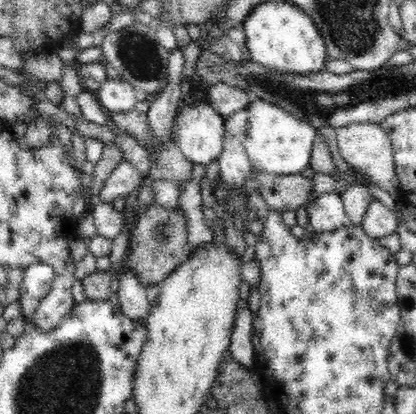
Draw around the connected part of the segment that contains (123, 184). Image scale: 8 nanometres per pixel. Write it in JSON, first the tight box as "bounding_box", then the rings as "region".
{"bounding_box":[98,161,142,203],"region":[[[121,161],[117,168],[114,168],[105,182],[98,187],[100,200],[112,203],[117,198],[127,197],[132,190],[137,188],[142,176],[137,168],[130,162]]]}

